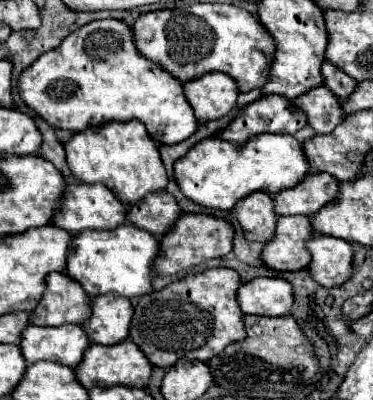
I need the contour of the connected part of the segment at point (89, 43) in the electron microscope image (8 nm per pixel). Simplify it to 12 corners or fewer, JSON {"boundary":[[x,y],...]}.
{"boundary":[[92,21],[18,77],[54,129],[138,119],[156,143],[198,121],[130,27]]}

